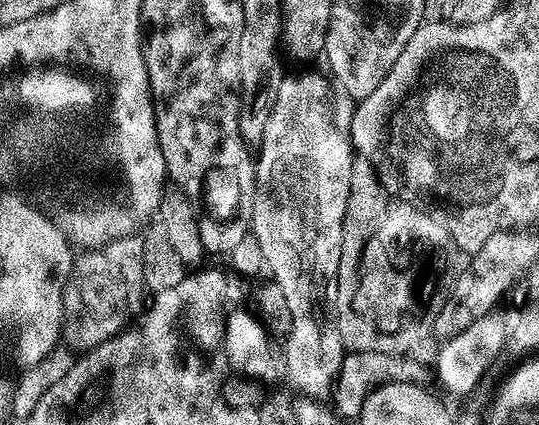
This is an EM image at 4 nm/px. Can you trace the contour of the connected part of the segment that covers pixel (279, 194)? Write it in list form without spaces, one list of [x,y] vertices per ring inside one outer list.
[[[302,74],[299,78],[288,78],[283,83],[282,81],[277,85],[274,91],[274,101],[270,103],[270,115],[268,116],[268,124],[264,124],[264,136],[262,141],[258,143],[256,147],[256,153],[258,153],[258,158],[256,154],[256,165],[254,166],[254,184],[252,187],[252,195],[254,194],[254,199],[250,202],[250,226],[249,229],[256,236],[256,240],[260,240],[260,252],[264,252],[264,260],[266,261],[265,269],[267,271],[271,270],[272,280],[276,284],[280,284],[280,288],[284,292],[284,300],[288,300],[288,312],[292,312],[292,332],[284,340],[284,346],[286,346],[286,362],[284,358],[284,374],[286,370],[286,378],[299,390],[301,397],[303,399],[313,399],[313,400],[326,400],[331,397],[335,381],[342,367],[342,359],[344,357],[344,347],[342,345],[342,337],[338,331],[338,320],[334,312],[334,295],[338,293],[338,269],[340,268],[340,252],[342,251],[342,221],[346,215],[346,205],[348,204],[348,192],[350,191],[350,176],[352,174],[352,168],[354,167],[355,155],[352,153],[352,147],[350,144],[350,139],[345,133],[342,134],[340,131],[332,128],[327,116],[326,110],[322,107],[322,100],[326,96],[326,82],[318,74]]]

